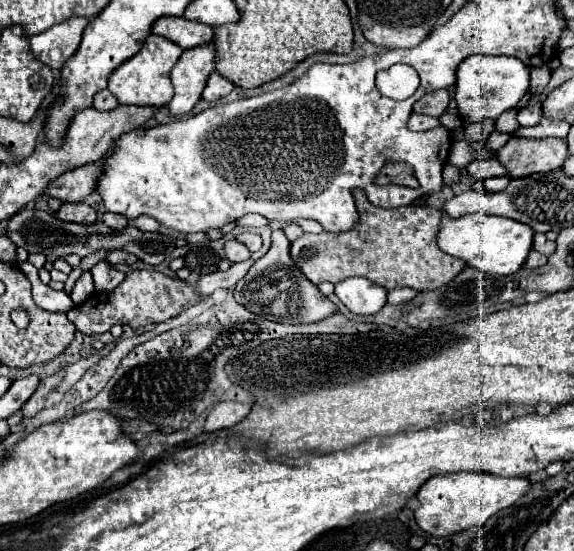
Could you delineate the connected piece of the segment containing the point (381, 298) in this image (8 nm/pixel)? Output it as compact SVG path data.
M349 277L337 283L335 295L355 315L373 315L387 303L387 291L363 277Z

